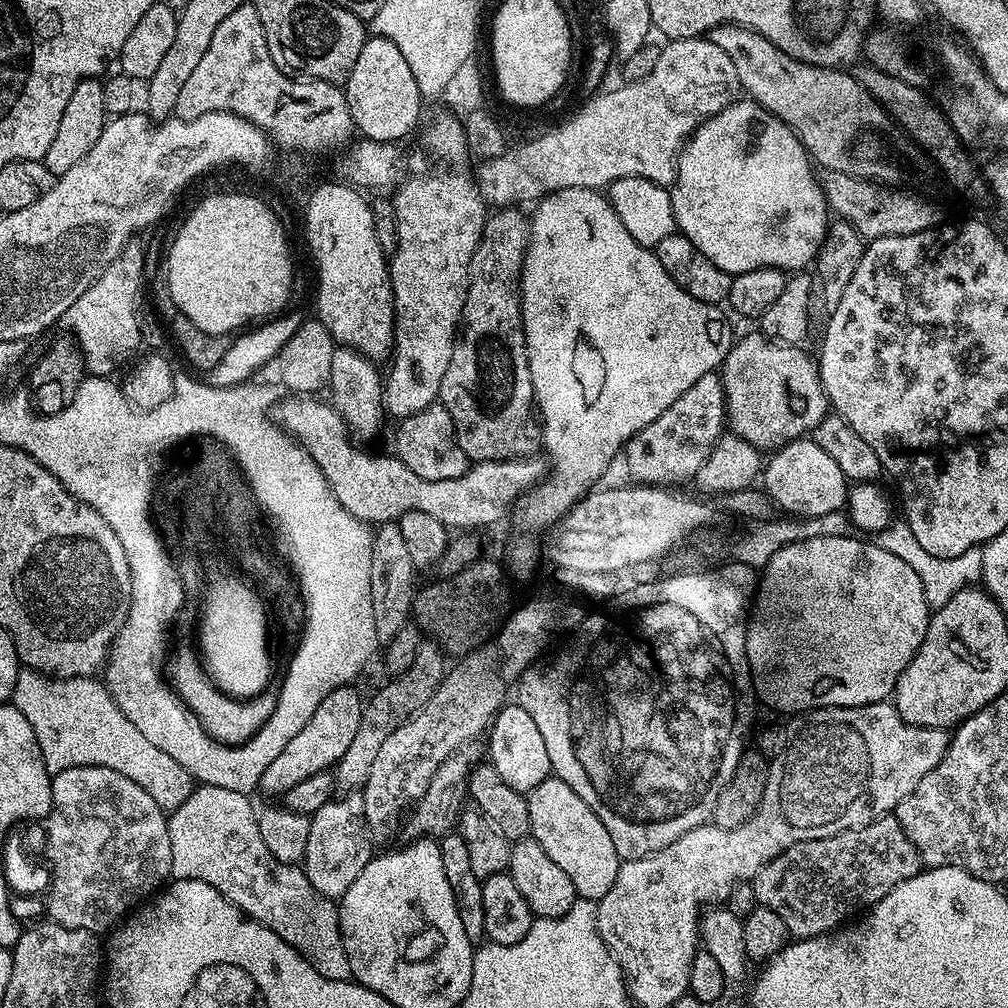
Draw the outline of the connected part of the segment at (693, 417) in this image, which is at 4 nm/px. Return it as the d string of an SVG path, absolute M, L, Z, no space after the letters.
M708 372L673 402L673 404L640 432L637 432L622 449L622 459L628 463L628 472L640 486L678 486L683 480L691 481L707 461L726 428L726 399L724 381L716 372Z

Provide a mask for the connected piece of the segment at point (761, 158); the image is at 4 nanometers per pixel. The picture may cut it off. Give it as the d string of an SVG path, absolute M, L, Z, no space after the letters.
M743 99L744 100L738 101L737 104L735 104L735 102L729 102L725 104L719 112L709 115L707 119L703 121L705 124L702 126L700 124L699 127L687 137L686 143L681 147L678 153L676 179L670 188L672 194L672 209L676 215L676 228L695 246L697 253L699 253L705 261L731 274L749 272L755 268L779 268L781 270L789 270L788 268L796 268L792 270L807 269L804 267L806 267L807 264L809 267L817 255L818 242L823 241L826 236L826 233L824 233L824 212L826 213L824 193L818 187L817 181L816 184L812 181L812 172L808 169L810 160L796 133L793 132L787 124L779 120L777 116L768 113L766 109L753 103L751 99Z

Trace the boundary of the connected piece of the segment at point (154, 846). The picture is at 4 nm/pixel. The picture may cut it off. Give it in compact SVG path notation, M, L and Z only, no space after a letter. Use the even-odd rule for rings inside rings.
M86 766L62 770L51 777L51 782L52 812L58 819L65 820L68 828L52 828L44 836L51 871L50 891L46 896L47 919L85 934L107 933L121 917L147 901L172 876L169 817L142 786L109 768ZM68 784L76 784L76 792L64 792Z

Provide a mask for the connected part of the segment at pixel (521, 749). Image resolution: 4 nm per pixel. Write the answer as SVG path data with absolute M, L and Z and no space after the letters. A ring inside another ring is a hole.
M505 703L492 720L487 738L488 752L492 755L491 766L506 786L521 794L527 794L542 781L549 779L552 763L546 754L546 744L542 742L542 734L538 734L538 726L534 726L534 718L530 718L523 703Z

